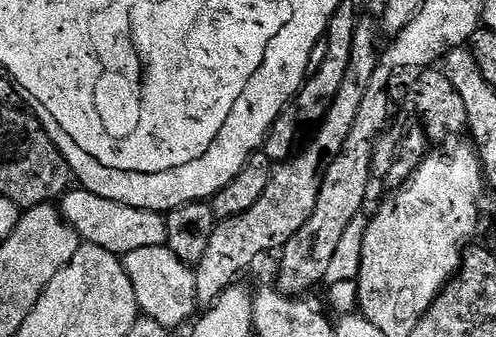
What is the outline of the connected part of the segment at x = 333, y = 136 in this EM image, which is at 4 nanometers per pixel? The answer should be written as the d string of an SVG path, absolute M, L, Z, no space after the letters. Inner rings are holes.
M359 22L355 26L354 40L352 41L352 57L348 57L348 73L344 73L344 82L340 84L340 93L336 93L328 113L322 118L321 123L317 124L315 131L318 132L311 137L310 144L303 151L301 148L297 154L287 159L286 162L279 163L274 167L272 177L268 181L268 189L264 189L260 201L256 201L256 205L252 205L252 209L248 209L245 213L240 213L236 217L228 217L215 222L212 238L208 241L208 249L204 249L204 257L200 257L200 261L193 268L194 297L201 306L203 303L203 308L209 309L215 299L237 280L234 278L245 267L252 266L261 255L266 255L269 251L274 251L274 253L281 252L282 247L288 241L292 241L292 237L296 237L296 233L300 233L301 227L304 226L304 221L308 221L308 217L312 217L312 209L316 209L316 197L320 197L320 185L322 184L324 173L330 168L332 161L336 161L336 157L352 129L352 121L356 121L358 100L360 98L360 83L358 87L357 75L358 67L370 69L375 66L374 31L376 35L375 24L373 27L370 23Z

